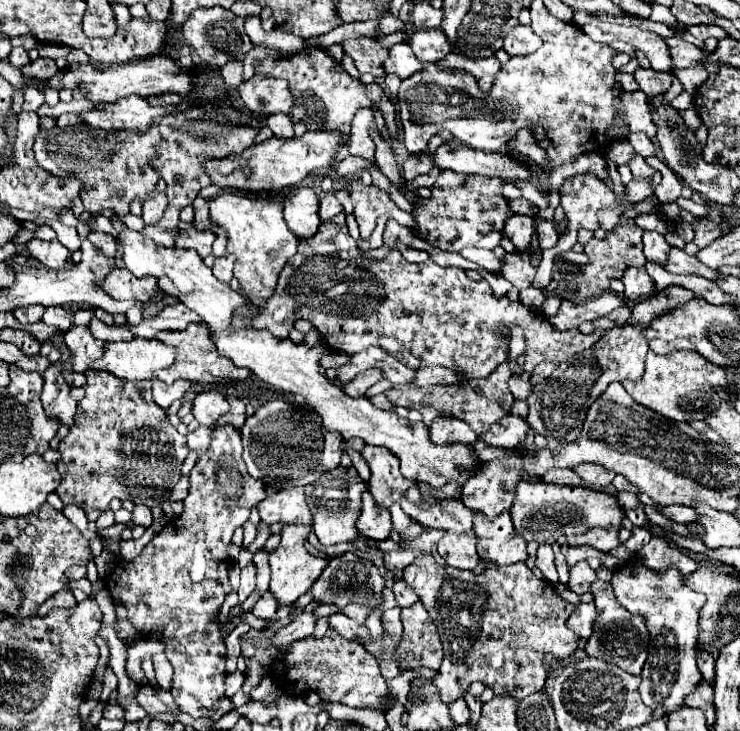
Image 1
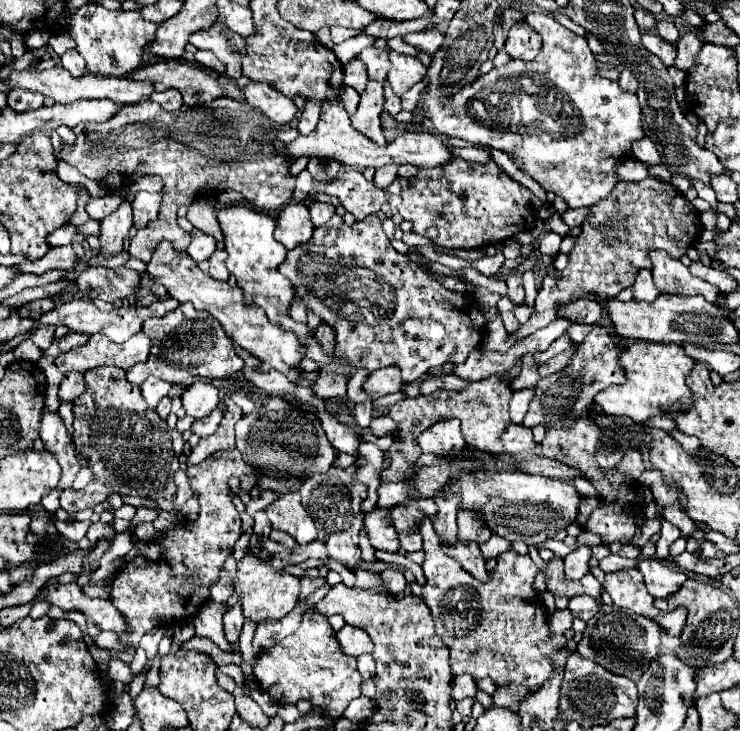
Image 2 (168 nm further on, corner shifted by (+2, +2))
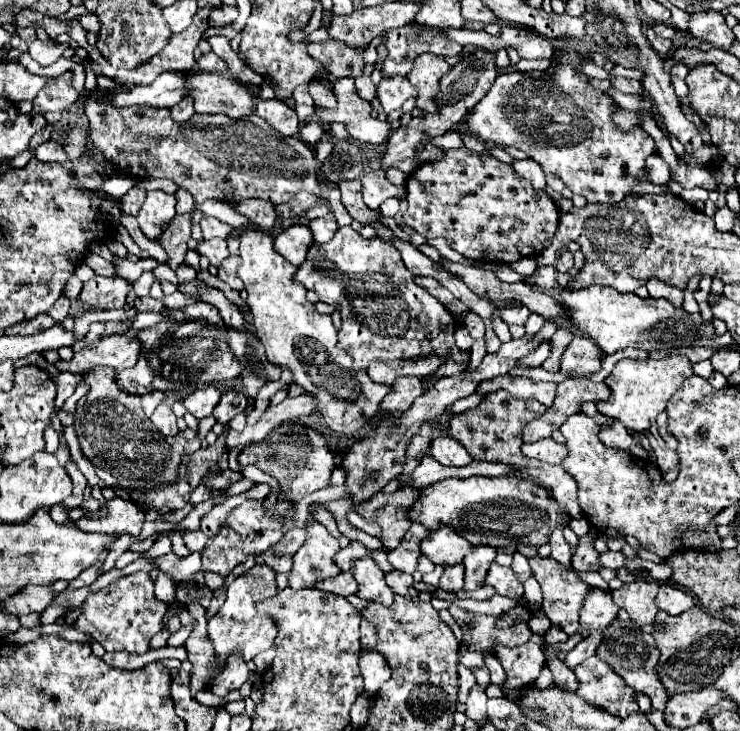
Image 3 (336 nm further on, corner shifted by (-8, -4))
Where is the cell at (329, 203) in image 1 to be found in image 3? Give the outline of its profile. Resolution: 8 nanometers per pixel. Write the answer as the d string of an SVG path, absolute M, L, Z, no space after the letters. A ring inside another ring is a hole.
M326 214L326 216L322 216L322 218L316 218L316 220L308 222L306 226L310 228L312 238L314 238L316 244L328 242L328 240L336 234L336 230L338 230L338 224L336 224L334 214Z

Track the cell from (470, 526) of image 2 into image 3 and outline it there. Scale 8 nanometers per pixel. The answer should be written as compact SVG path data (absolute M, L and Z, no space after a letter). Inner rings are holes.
M474 546L472 552L464 558L464 590L472 592L484 586L486 580L486 570L496 558L496 548L490 546Z

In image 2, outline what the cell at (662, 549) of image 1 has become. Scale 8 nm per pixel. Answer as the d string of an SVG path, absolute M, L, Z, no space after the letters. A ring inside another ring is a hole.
M642 556L642 558L638 558L636 568L644 574L648 592L654 598L666 598L668 594L676 592L676 588L680 588L688 580L686 572L668 568L666 560L662 560L662 558L644 558Z

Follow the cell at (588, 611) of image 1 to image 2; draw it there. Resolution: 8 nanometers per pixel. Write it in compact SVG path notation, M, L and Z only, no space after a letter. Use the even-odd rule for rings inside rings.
M576 596L570 600L568 608L572 610L572 614L584 622L588 622L596 612L598 612L598 602L590 596Z

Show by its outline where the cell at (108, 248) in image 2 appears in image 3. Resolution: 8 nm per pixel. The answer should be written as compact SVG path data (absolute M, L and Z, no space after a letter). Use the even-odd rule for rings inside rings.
M136 188L128 190L122 196L122 208L124 208L124 212L136 216L138 210L140 210L140 206L142 206L142 202L144 202L144 196L146 196L146 192L142 192L142 190L136 190Z

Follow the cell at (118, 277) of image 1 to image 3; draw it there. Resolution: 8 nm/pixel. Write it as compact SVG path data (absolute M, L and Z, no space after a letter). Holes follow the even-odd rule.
M94 276L90 282L84 284L80 292L80 300L96 310L110 310L110 308L122 308L126 304L126 292L128 292L128 280L114 276Z

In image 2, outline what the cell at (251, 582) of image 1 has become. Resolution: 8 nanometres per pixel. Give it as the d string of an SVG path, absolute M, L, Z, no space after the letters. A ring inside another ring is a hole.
M230 608L224 614L224 632L226 632L226 640L230 644L234 644L238 640L240 630L242 630L242 622L244 622L244 616L242 616L240 608Z

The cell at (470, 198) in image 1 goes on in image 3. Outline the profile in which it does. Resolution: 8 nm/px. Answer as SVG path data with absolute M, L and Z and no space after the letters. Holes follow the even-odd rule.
M468 148L444 150L444 158L420 164L406 180L406 200L406 226L420 232L424 238L444 236L450 248L476 262L510 264L526 256L538 256L546 246L550 246L560 218L556 202L552 202L544 190L536 190L530 180L522 178L510 164L500 162L494 156L474 154Z

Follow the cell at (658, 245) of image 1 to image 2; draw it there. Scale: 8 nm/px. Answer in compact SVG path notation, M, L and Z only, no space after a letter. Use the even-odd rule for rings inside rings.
M652 252L650 260L652 260L654 284L660 290L660 294L664 294L664 292L680 294L680 296L700 294L706 300L716 302L716 296L720 290L700 278L694 278L688 272L688 268L680 260L672 260L672 256L668 256L668 252Z

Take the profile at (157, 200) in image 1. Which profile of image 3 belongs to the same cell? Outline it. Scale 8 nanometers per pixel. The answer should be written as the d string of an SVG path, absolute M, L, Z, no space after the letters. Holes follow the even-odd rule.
M162 190L148 192L146 200L142 204L142 210L136 216L140 230L148 238L160 236L162 234L162 222L168 222L176 216L174 206L176 206L176 198L172 194L166 194Z

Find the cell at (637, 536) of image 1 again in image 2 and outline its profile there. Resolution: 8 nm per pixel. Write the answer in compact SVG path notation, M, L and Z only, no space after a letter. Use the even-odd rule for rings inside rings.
M610 544L610 550L612 554L618 554L618 556L624 556L624 558L634 558L638 560L640 558L640 548L636 544Z

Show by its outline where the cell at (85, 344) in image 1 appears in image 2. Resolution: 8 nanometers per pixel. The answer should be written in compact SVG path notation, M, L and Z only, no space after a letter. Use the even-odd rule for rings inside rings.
M44 410L44 414L42 414L40 438L44 440L46 450L48 450L50 454L54 454L56 460L60 462L62 473L56 490L60 492L64 489L72 488L73 481L81 465L80 462L78 462L78 458L76 458L70 432L68 432L68 428L66 428L66 424L64 424L64 420L60 418L58 412Z

